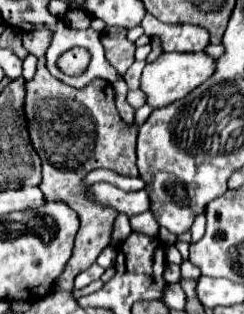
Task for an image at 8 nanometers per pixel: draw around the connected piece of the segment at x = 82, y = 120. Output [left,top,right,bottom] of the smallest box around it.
[22,30,138,290]

